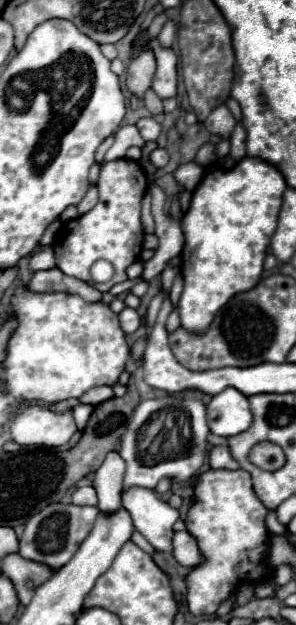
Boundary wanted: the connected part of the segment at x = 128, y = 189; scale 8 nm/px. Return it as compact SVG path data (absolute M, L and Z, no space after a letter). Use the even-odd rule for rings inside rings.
M116 159L100 165L100 177L96 187L100 191L100 199L92 211L80 215L60 227L54 237L54 253L56 253L56 267L80 281L92 283L90 267L98 259L106 259L114 265L114 277L108 283L94 285L98 291L108 291L112 285L126 281L126 267L138 261L144 241L142 221L140 221L140 201L146 191L146 173L144 169L132 159ZM134 235L136 235L136 249L134 249Z

